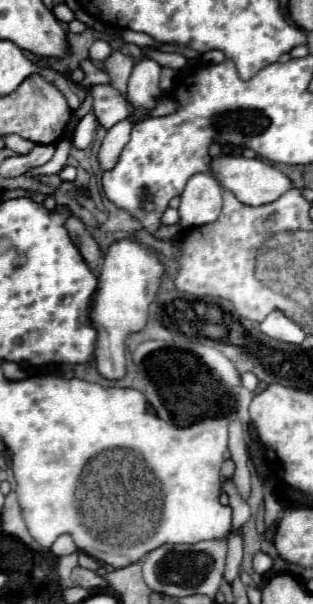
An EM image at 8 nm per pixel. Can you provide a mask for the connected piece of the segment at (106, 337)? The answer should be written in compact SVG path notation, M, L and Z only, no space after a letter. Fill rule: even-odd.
M136 241L112 243L100 271L100 289L92 301L92 323L98 329L96 339L96 367L106 379L122 379L126 373L124 341L130 333L140 331L148 319L148 307L154 301L164 267L160 261L146 253Z

